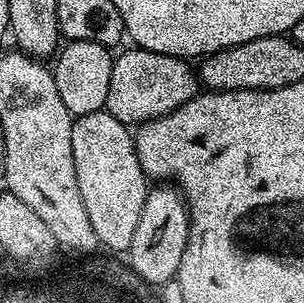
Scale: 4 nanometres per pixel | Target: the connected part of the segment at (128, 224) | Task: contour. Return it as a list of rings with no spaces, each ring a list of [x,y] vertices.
[[[104,111],[78,117],[71,131],[71,151],[83,207],[87,207],[87,219],[95,227],[98,242],[109,249],[127,251],[131,239],[135,239],[135,227],[139,227],[147,192],[147,178],[130,126]]]

